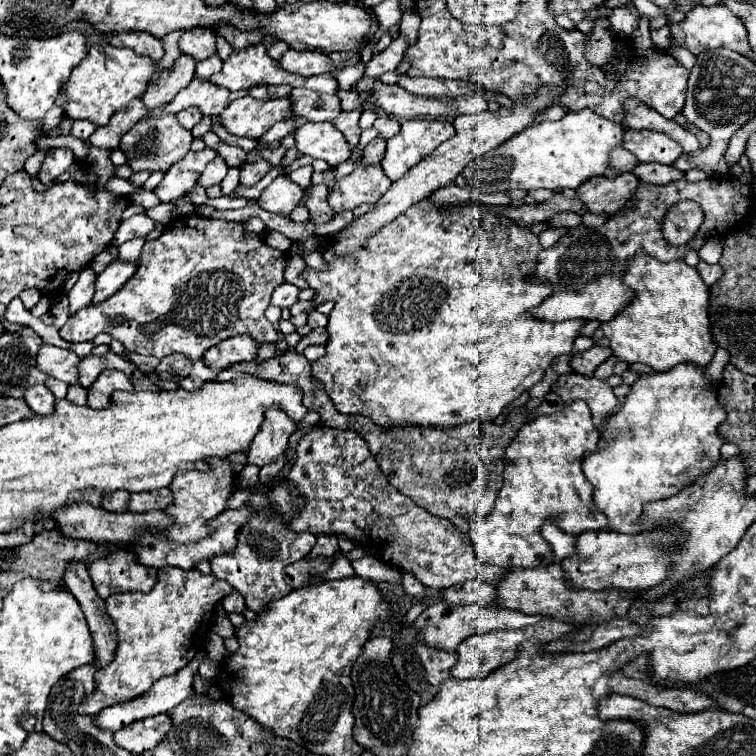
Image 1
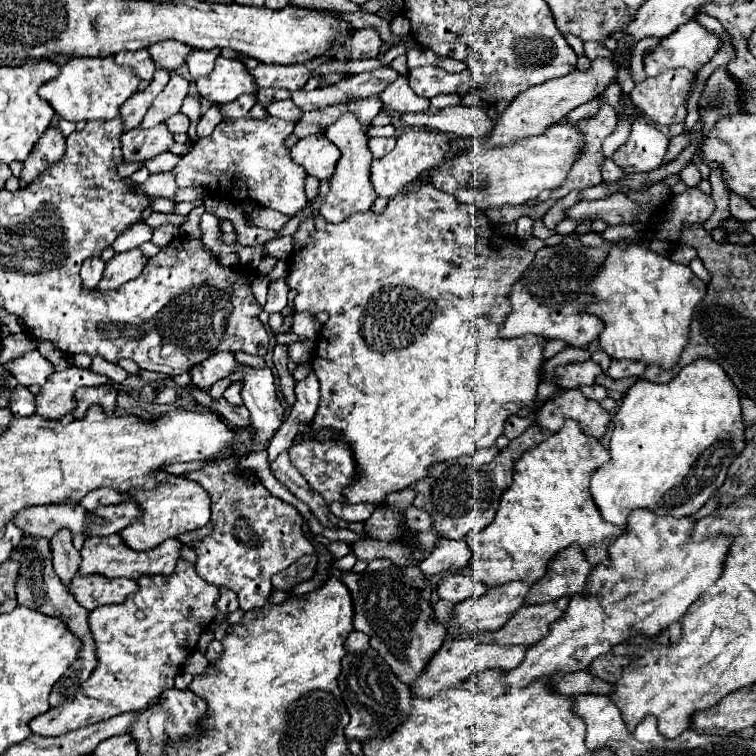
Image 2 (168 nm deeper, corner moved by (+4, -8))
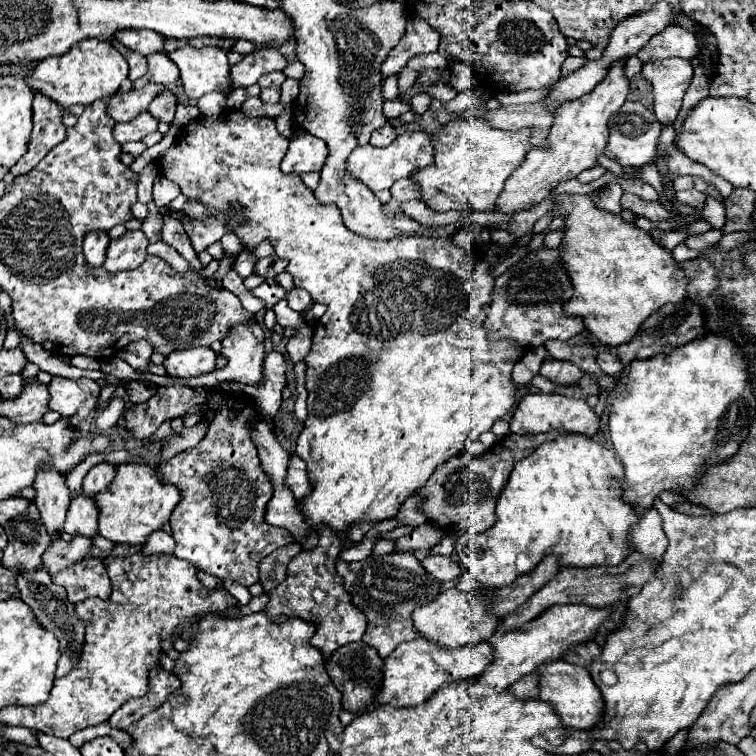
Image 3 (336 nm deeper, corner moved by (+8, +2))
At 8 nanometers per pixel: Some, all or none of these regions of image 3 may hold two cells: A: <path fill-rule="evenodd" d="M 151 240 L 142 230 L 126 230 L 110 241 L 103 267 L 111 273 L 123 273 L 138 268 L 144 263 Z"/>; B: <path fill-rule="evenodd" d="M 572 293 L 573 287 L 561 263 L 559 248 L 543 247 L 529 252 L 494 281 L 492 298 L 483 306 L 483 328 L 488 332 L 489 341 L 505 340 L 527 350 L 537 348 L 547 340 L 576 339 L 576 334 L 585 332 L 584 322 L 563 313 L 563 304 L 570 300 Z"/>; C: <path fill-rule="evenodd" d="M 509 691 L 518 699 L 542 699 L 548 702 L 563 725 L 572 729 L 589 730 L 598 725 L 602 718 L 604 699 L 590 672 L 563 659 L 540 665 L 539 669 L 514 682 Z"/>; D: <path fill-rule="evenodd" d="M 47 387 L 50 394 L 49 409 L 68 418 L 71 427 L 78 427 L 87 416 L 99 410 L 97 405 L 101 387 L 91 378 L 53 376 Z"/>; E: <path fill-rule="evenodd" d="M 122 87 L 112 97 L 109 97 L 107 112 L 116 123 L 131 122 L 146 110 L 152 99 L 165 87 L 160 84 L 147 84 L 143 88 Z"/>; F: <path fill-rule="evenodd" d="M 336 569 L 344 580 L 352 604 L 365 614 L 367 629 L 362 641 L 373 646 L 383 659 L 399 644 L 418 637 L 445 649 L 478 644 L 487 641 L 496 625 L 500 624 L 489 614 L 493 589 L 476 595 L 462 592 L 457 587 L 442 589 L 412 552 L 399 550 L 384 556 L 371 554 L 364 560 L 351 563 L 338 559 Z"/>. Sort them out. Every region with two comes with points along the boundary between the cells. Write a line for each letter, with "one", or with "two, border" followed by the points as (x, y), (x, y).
A: one
B: one
C: two, border (534, 671), (538, 675), (539, 698)
D: one
E: one
F: two, border (442, 589), (431, 601), (419, 605), (411, 612), (412, 626), (419, 636)

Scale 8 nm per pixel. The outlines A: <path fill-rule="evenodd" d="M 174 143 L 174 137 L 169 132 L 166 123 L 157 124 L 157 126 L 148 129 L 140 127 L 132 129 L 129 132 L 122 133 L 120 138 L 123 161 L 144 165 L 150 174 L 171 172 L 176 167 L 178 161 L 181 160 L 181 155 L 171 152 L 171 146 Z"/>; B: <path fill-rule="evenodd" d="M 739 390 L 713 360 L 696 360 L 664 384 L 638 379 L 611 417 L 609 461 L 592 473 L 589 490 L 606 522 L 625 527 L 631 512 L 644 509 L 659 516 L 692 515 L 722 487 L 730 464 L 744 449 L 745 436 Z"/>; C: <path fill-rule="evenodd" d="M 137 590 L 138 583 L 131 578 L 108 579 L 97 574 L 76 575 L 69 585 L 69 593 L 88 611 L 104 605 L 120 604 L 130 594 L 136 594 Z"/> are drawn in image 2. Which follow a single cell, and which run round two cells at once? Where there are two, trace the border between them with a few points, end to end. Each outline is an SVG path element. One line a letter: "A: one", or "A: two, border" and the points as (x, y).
A: two, border (170, 151), (150, 157), (142, 164)
B: one
C: one

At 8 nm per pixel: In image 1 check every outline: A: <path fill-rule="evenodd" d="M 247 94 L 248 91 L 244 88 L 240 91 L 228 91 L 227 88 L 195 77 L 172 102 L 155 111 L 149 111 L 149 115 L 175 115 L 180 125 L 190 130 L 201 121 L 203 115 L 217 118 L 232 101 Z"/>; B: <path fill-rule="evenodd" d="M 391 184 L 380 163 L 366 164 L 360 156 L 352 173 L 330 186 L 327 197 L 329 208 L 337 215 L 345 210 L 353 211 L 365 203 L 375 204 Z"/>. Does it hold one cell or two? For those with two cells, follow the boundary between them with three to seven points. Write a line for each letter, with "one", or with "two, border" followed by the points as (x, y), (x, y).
A: two, border (174, 114), (190, 106), (195, 106), (203, 114)
B: one

